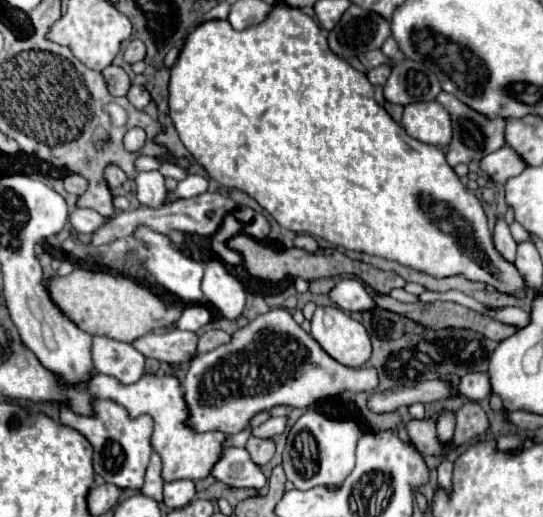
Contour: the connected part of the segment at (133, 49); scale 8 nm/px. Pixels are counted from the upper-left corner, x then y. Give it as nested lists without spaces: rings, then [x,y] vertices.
[[[133,39],[133,41],[129,43],[127,51],[125,51],[125,61],[133,65],[133,63],[141,61],[143,57],[145,57],[145,45],[143,45],[143,41],[139,41],[139,39]]]

